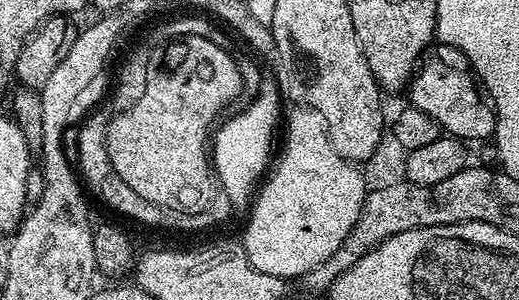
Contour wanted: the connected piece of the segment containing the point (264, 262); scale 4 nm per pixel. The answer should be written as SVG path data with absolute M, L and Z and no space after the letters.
M295 108L291 115L286 115L285 126L286 122L287 135L283 138L283 147L278 147L277 157L254 196L249 210L251 219L247 222L247 231L241 237L241 245L247 253L249 264L257 272L299 280L313 268L325 264L325 260L329 260L333 252L341 248L361 216L369 183L363 179L359 171L362 169L356 163L347 161L334 149L327 135L326 123L315 110Z

